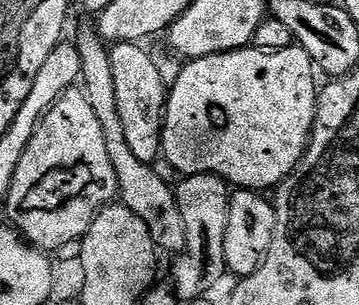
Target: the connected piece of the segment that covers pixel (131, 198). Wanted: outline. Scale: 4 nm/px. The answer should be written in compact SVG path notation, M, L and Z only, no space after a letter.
M95 26L78 28L74 42L78 49L78 57L82 57L80 83L86 101L90 101L90 109L94 109L98 117L98 125L102 125L102 137L106 137L106 153L110 153L110 165L114 165L119 200L130 209L130 213L134 213L134 217L145 223L146 229L150 229L150 237L161 252L183 252L186 231L182 225L182 213L178 209L173 184L159 178L154 173L152 164L138 161L138 157L134 157L130 144L126 141L122 119L118 117L118 99L114 97L112 52L109 44L104 42Z

